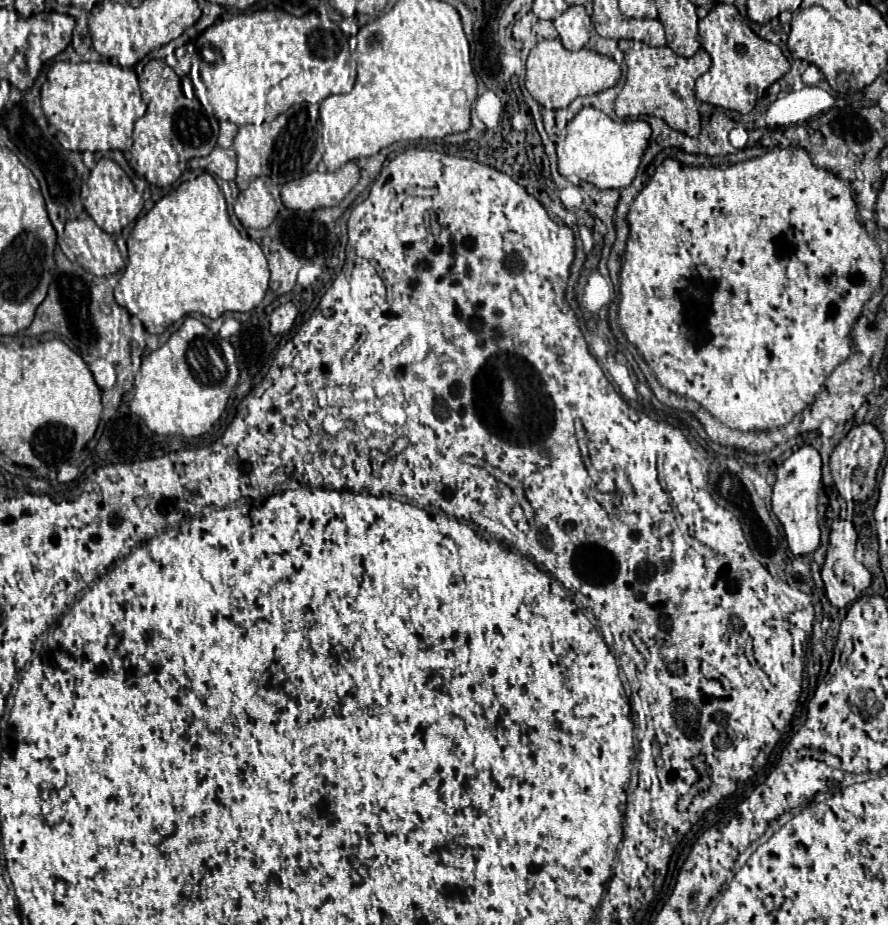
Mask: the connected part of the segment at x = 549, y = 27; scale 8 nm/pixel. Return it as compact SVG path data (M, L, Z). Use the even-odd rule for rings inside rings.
M538 20L536 34L542 36L542 38L558 38L558 32L556 32L554 24L552 22L546 22L546 20Z

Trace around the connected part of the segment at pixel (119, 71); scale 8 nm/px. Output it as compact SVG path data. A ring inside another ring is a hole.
M54 62L48 68L40 98L42 110L50 126L56 130L58 142L64 150L74 152L130 150L134 122L146 112L146 104L140 98L136 72L110 62Z

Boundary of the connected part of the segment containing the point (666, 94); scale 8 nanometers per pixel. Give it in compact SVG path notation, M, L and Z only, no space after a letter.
M630 42L630 48L626 52L626 66L626 84L614 104L614 112L618 118L656 116L678 132L684 132L688 136L700 134L700 102L694 94L694 82L712 66L712 60L704 48L700 48L690 58L682 58L674 54L668 46L652 48L644 42Z

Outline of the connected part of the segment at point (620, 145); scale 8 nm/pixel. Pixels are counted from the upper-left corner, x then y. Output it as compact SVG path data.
M588 106L582 108L566 126L566 138L558 144L558 172L578 176L596 188L626 188L632 184L648 146L650 124L644 120L612 120L604 112Z

